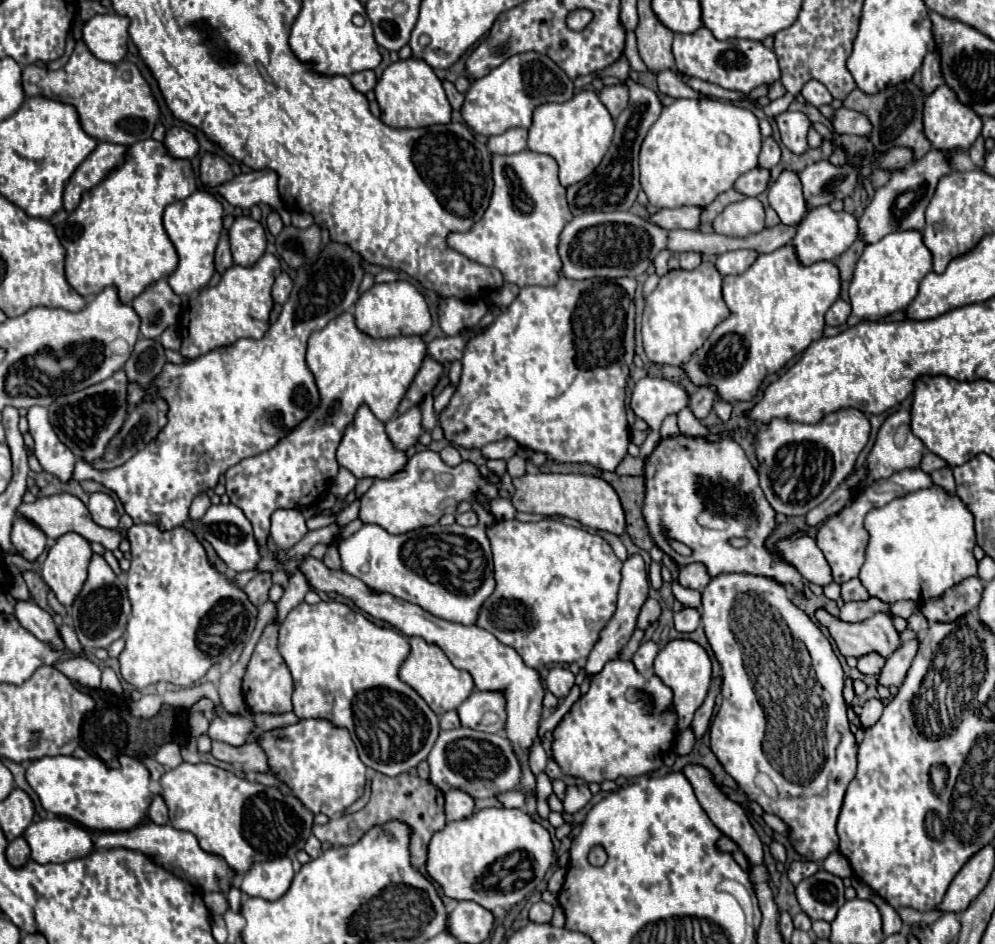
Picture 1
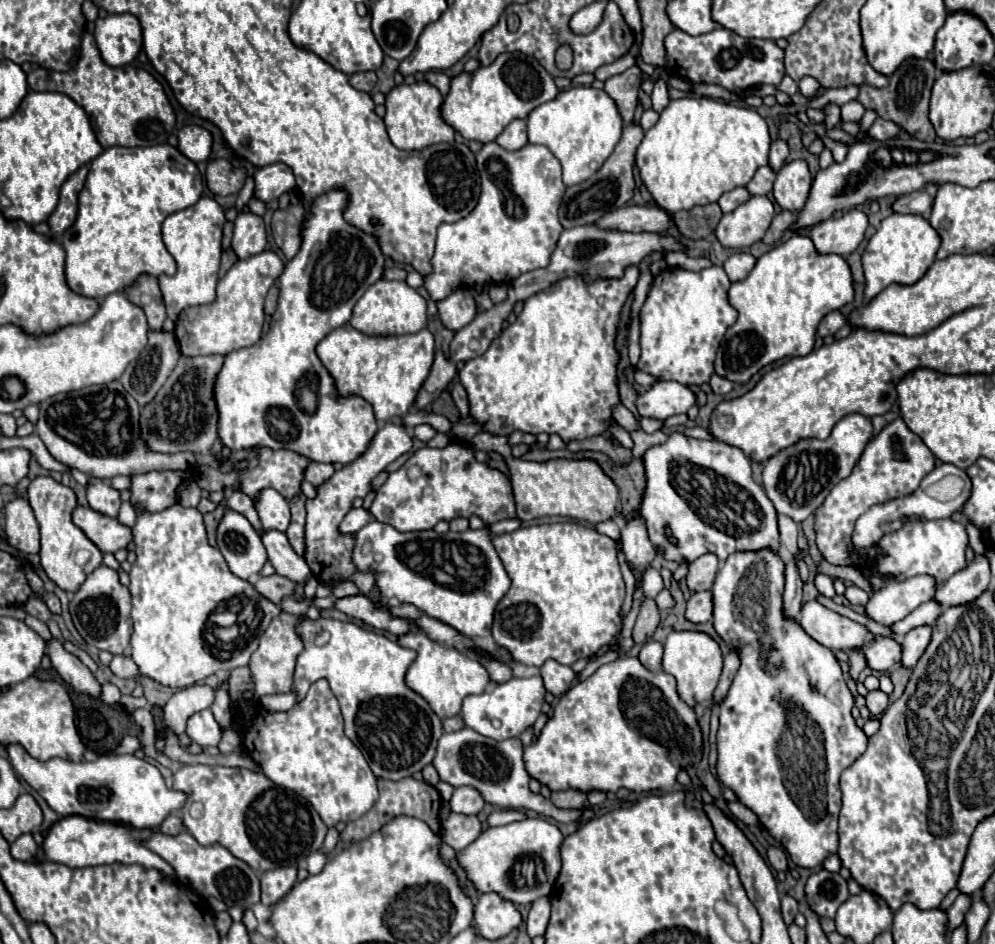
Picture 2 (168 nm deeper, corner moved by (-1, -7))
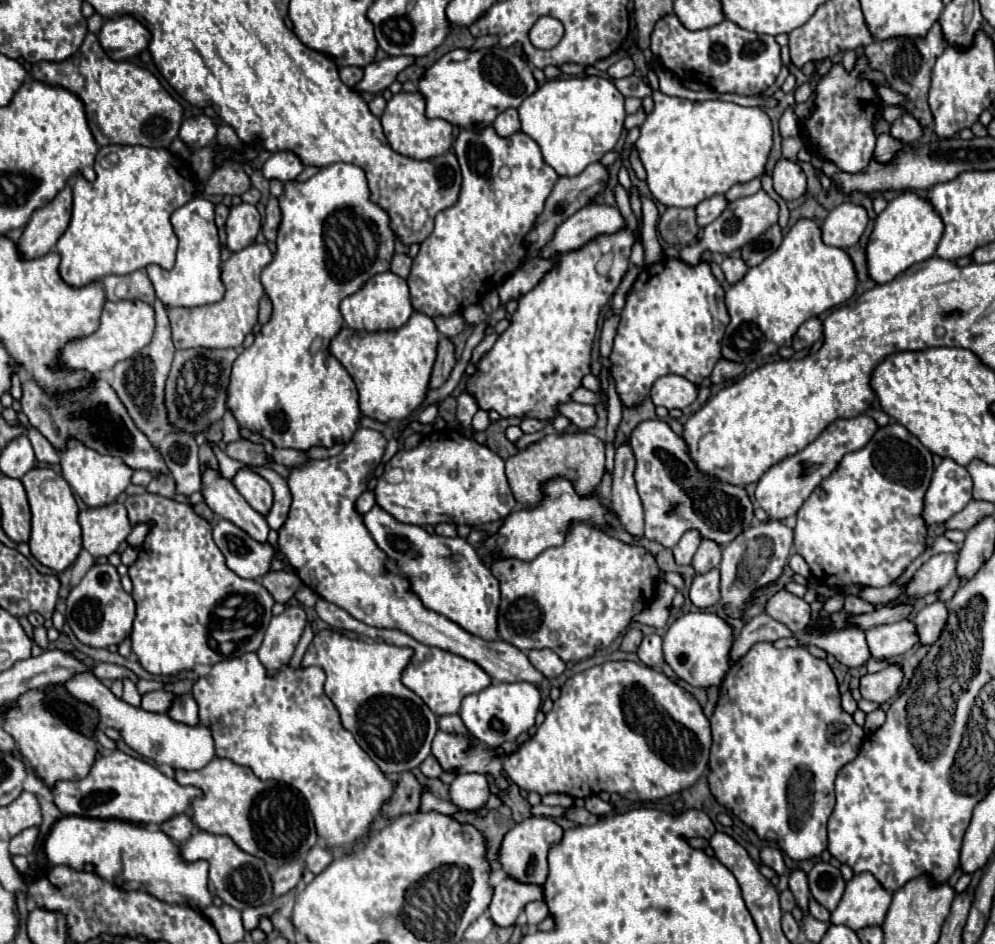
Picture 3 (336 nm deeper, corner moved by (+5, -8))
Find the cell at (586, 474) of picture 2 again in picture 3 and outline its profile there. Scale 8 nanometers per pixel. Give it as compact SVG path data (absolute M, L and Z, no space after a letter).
M590 433L576 435L546 435L542 441L522 449L518 455L506 459L506 477L514 499L522 505L540 505L542 503L542 483L546 479L558 479L558 475L566 475L566 479L574 479L578 483L578 491L590 491L590 487L598 487L604 477L604 441Z

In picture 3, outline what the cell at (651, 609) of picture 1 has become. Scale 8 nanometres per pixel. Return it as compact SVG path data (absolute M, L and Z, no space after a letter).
M632 627L632 629L628 629L626 631L626 635L624 635L624 639L622 639L622 651L626 651L626 653L632 653L632 651L636 651L638 649L638 643L642 641L642 631L638 629L638 627Z

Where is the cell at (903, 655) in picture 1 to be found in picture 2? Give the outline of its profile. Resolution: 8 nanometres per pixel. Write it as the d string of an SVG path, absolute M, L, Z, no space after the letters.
M918 626L912 628L902 640L902 664L912 668L916 666L916 662L920 660L920 656L924 654L926 646L930 644L930 636L932 636L932 626Z

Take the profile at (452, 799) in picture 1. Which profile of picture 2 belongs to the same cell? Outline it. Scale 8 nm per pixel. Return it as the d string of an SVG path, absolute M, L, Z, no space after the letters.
M458 786L450 798L450 810L460 814L478 814L484 808L482 794L472 786Z

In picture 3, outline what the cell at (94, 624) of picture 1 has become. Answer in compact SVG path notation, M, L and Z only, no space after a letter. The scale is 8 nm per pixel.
M104 563L88 569L88 573L70 591L66 599L66 621L74 635L78 637L78 641L90 647L120 645L130 635L134 621L134 601L122 589L116 567Z

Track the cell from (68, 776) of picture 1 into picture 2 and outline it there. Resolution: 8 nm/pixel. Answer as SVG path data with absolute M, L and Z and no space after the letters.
M8 744L6 752L14 772L22 776L60 816L80 814L106 822L124 822L126 826L142 830L160 826L160 822L168 814L180 810L188 798L186 792L168 788L156 766L132 754L100 756L94 762L70 762L62 758L40 762L20 744Z

